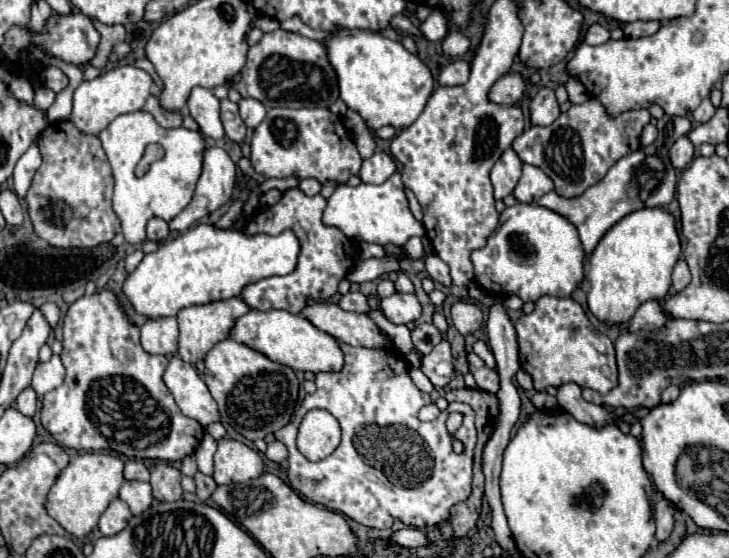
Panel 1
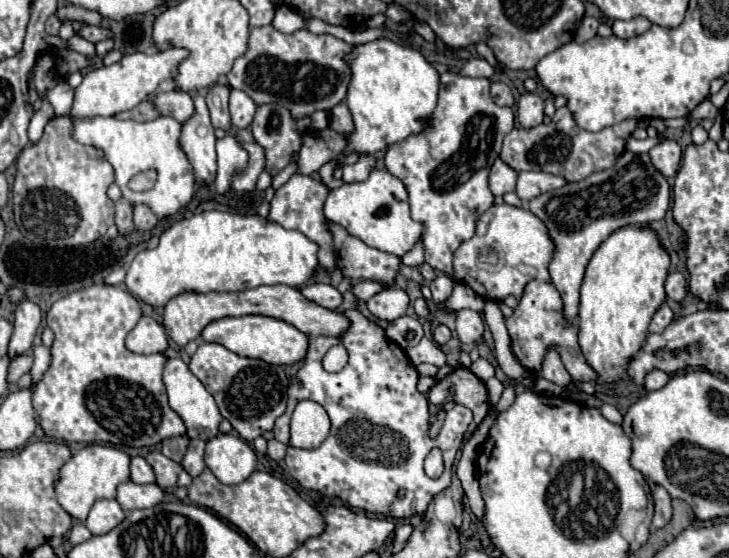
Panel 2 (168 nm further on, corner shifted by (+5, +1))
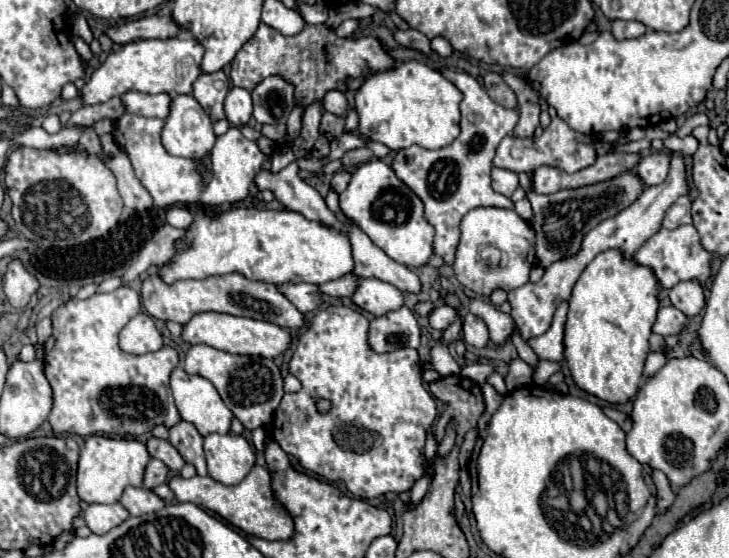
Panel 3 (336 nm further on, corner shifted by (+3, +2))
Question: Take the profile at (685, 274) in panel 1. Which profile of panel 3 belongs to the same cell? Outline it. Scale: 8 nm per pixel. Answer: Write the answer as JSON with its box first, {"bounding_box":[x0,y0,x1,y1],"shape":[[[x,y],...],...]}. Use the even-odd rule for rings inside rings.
{"bounding_box":[669,280,705,316],"shape":[[[685,280],[675,284],[669,292],[669,298],[671,298],[671,304],[679,308],[685,316],[695,316],[705,306],[703,288],[695,280]]]}

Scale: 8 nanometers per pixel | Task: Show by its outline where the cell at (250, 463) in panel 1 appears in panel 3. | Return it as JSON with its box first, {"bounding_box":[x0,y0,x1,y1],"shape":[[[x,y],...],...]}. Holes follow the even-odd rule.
{"bounding_box":[205,434,255,486],"shape":[[[237,434],[205,436],[205,458],[209,476],[225,486],[239,484],[255,466],[251,444]]]}

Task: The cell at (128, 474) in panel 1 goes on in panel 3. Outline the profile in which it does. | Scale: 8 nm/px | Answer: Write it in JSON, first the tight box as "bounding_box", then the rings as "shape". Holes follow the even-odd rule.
{"bounding_box":[143,458,169,488],"shape":[[[151,458],[147,468],[145,468],[145,478],[143,478],[143,486],[145,488],[157,488],[159,484],[167,482],[169,478],[169,468],[165,468],[165,464],[161,464],[161,460]]]}

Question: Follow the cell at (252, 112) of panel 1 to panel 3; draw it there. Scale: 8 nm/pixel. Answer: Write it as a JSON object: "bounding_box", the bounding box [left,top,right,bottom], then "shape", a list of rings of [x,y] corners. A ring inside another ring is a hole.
{"bounding_box":[225,88,253,126],"shape":[[[231,88],[229,96],[225,98],[225,114],[231,126],[245,126],[251,118],[253,112],[253,102],[251,102],[251,94],[245,88]]]}

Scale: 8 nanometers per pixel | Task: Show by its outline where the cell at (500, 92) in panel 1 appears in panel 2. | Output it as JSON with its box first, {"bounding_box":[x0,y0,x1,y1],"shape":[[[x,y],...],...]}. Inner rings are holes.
{"bounding_box":[491,81,513,105],"shape":[[[495,81],[491,85],[491,95],[493,95],[493,99],[495,99],[497,105],[513,105],[511,89],[505,83],[501,83],[501,81]]]}

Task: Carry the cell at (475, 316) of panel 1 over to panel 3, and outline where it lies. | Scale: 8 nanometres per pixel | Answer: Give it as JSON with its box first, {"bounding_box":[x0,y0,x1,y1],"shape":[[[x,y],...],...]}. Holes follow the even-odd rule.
{"bounding_box":[463,314,489,348],"shape":[[[465,314],[463,318],[463,340],[475,348],[483,348],[489,342],[489,332],[485,322],[475,314]]]}

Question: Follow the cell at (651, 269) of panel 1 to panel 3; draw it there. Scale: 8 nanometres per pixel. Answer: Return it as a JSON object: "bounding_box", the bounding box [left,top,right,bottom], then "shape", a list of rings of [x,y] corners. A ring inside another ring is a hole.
{"bounding_box":[565,248,659,404],"shape":[[[611,248],[597,254],[579,276],[569,298],[569,320],[565,324],[565,358],[575,384],[611,404],[623,404],[637,394],[643,378],[643,364],[649,354],[649,336],[659,312],[659,280],[653,270],[625,256],[623,250]]]}

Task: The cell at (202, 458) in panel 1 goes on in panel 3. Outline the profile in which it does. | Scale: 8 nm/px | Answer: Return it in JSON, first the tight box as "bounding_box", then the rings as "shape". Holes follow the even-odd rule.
{"bounding_box":[169,466,295,540],"shape":[[[253,466],[251,472],[243,478],[243,482],[233,488],[215,482],[211,476],[193,476],[189,480],[175,476],[173,480],[169,480],[169,486],[175,492],[179,502],[193,502],[199,508],[211,510],[245,534],[251,534],[263,540],[291,540],[295,534],[293,516],[275,498],[275,490],[271,486],[267,468]]]}

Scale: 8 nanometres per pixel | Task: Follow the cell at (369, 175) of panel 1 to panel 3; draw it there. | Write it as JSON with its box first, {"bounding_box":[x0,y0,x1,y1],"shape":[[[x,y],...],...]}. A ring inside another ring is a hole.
{"bounding_box":[331,170,351,192],"shape":[[[339,170],[339,172],[333,176],[333,180],[331,180],[331,188],[335,188],[335,192],[343,192],[343,190],[347,188],[349,180],[351,180],[351,172]]]}

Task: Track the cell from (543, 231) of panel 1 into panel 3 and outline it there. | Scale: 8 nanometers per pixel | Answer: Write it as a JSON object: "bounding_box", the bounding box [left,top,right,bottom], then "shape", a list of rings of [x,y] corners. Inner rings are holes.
{"bounding_box":[453,208,535,298],"shape":[[[473,208],[461,220],[461,240],[457,246],[457,258],[453,264],[457,280],[471,288],[475,294],[489,298],[493,290],[501,288],[511,292],[529,282],[529,272],[535,266],[535,232],[527,220],[523,220],[515,210],[507,208]],[[483,246],[497,246],[503,252],[503,262],[497,270],[489,270],[489,266],[481,260],[479,250]]]}

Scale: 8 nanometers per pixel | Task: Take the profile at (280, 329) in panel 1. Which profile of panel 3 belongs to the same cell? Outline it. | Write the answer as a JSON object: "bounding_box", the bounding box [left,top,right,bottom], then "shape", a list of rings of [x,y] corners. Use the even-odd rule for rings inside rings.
{"bounding_box":[183,312,291,358],"shape":[[[203,312],[193,316],[183,326],[183,340],[189,344],[207,344],[217,350],[225,350],[229,354],[247,354],[247,356],[263,356],[263,358],[275,358],[291,346],[289,330],[277,324],[265,320],[253,320],[253,318],[239,318],[231,314],[217,314],[217,312]]]}

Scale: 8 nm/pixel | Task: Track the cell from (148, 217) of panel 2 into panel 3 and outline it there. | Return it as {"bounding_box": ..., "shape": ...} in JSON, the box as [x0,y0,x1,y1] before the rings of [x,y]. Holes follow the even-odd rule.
{"bounding_box":[107,152,153,212],"shape":[[[119,152],[117,156],[107,156],[107,164],[117,178],[117,188],[119,188],[119,194],[121,194],[125,206],[131,210],[137,210],[137,212],[153,210],[153,200],[151,200],[149,192],[141,186],[141,182],[135,178],[129,158],[123,152]]]}

